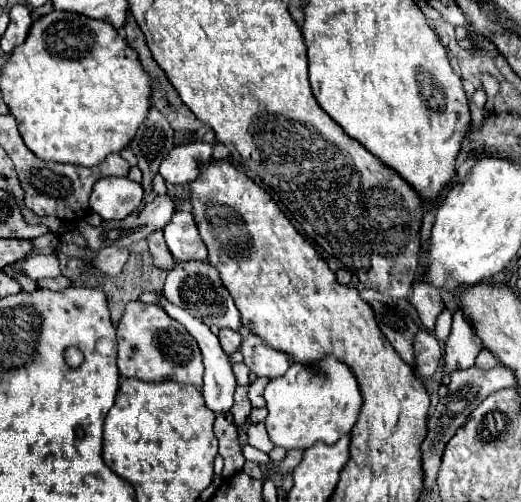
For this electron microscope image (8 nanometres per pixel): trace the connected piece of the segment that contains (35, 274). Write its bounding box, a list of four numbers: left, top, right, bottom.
[24,255,60,279]

